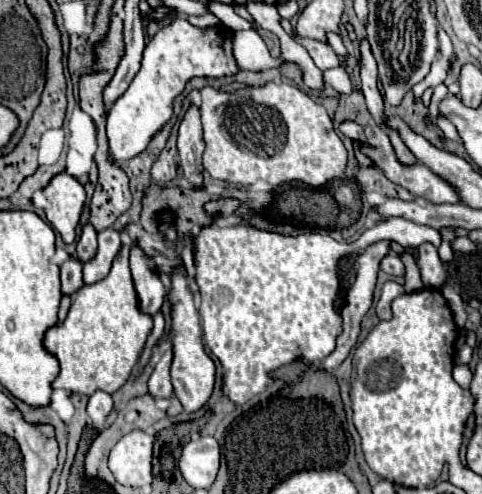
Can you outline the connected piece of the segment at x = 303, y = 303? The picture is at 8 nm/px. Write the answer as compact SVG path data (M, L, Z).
M237 199L209 201L205 211L213 215L213 223L201 229L195 239L203 339L225 369L225 391L235 405L247 403L273 385L271 373L275 369L297 359L319 363L335 349L335 339L343 331L341 313L335 309L339 295L337 261L343 255L359 253L381 239L397 241L405 249L415 249L427 241L435 247L441 243L437 229L407 219L383 221L355 243L339 243L319 231L285 237L245 227L235 215L237 207Z

